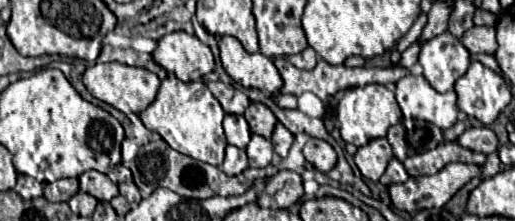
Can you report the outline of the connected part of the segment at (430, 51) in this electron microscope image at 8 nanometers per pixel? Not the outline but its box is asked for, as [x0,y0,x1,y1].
[419,31,471,93]

